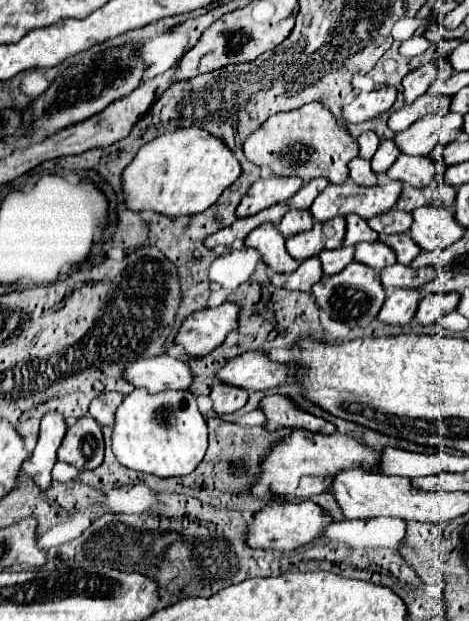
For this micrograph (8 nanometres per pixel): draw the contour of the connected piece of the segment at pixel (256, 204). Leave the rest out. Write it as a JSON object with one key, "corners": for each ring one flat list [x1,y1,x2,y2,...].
{"corners":[[278,175,262,177,250,187,248,195,242,197,242,203,236,209,236,217,248,217,278,201,288,201,300,187,302,187,300,177,278,177]]}

